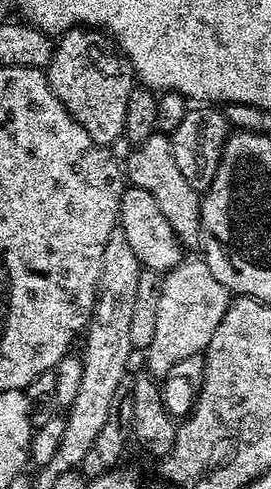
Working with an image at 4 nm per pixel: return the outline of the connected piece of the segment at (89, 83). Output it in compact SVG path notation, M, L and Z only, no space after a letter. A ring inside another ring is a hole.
M78 27L60 34L53 46L47 76L59 103L67 107L75 123L79 123L79 127L83 127L95 143L113 147L117 140L122 140L127 119L127 98L135 88L135 74L128 59L119 52L116 44L107 40L104 32Z

